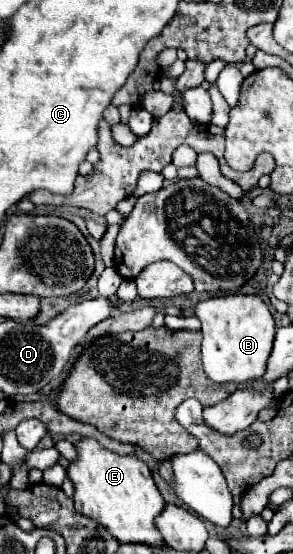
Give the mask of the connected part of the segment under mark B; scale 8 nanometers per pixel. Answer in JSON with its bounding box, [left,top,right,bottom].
[195,295,275,385]

